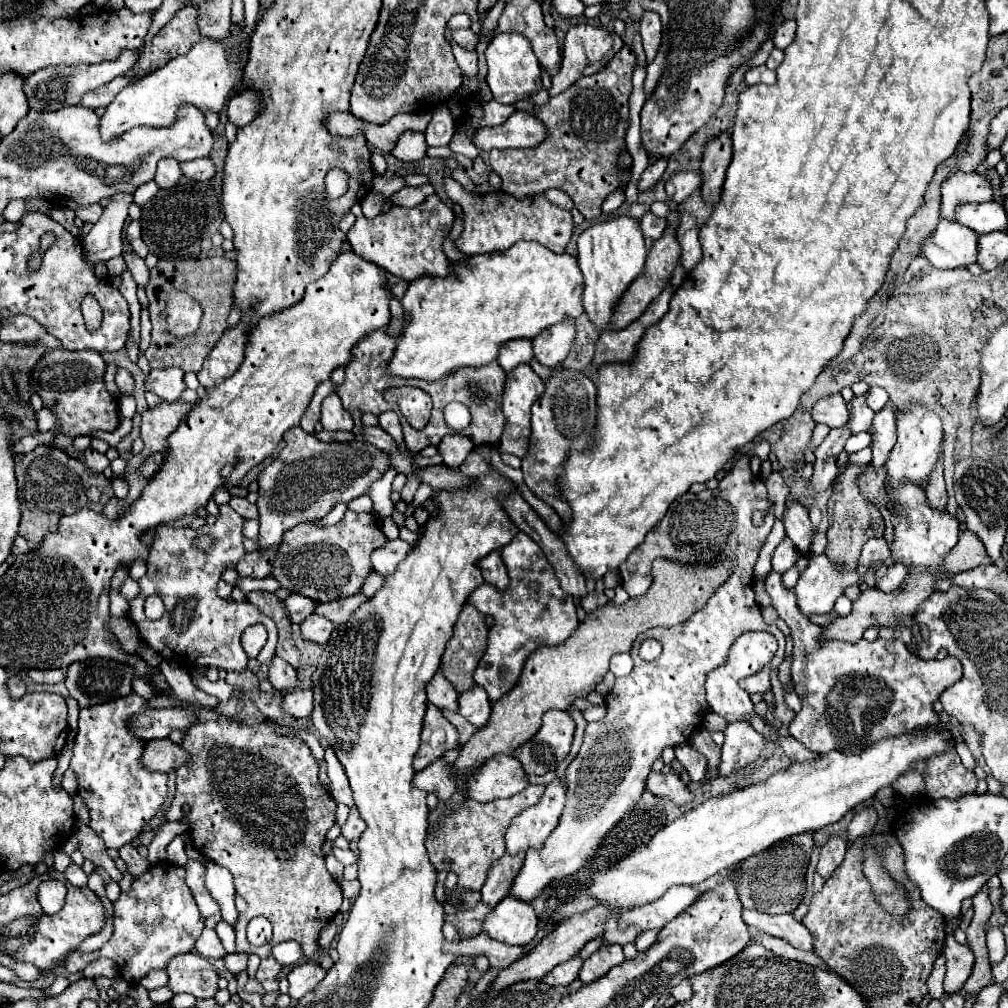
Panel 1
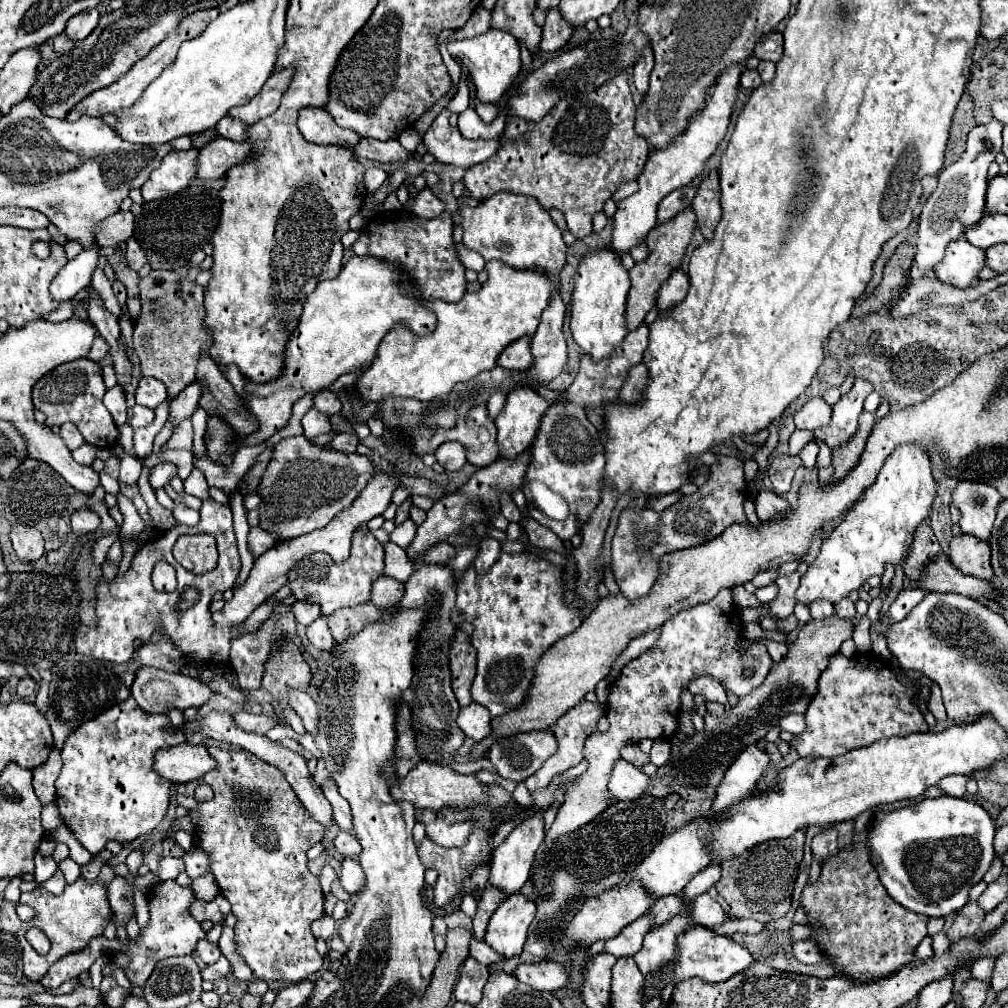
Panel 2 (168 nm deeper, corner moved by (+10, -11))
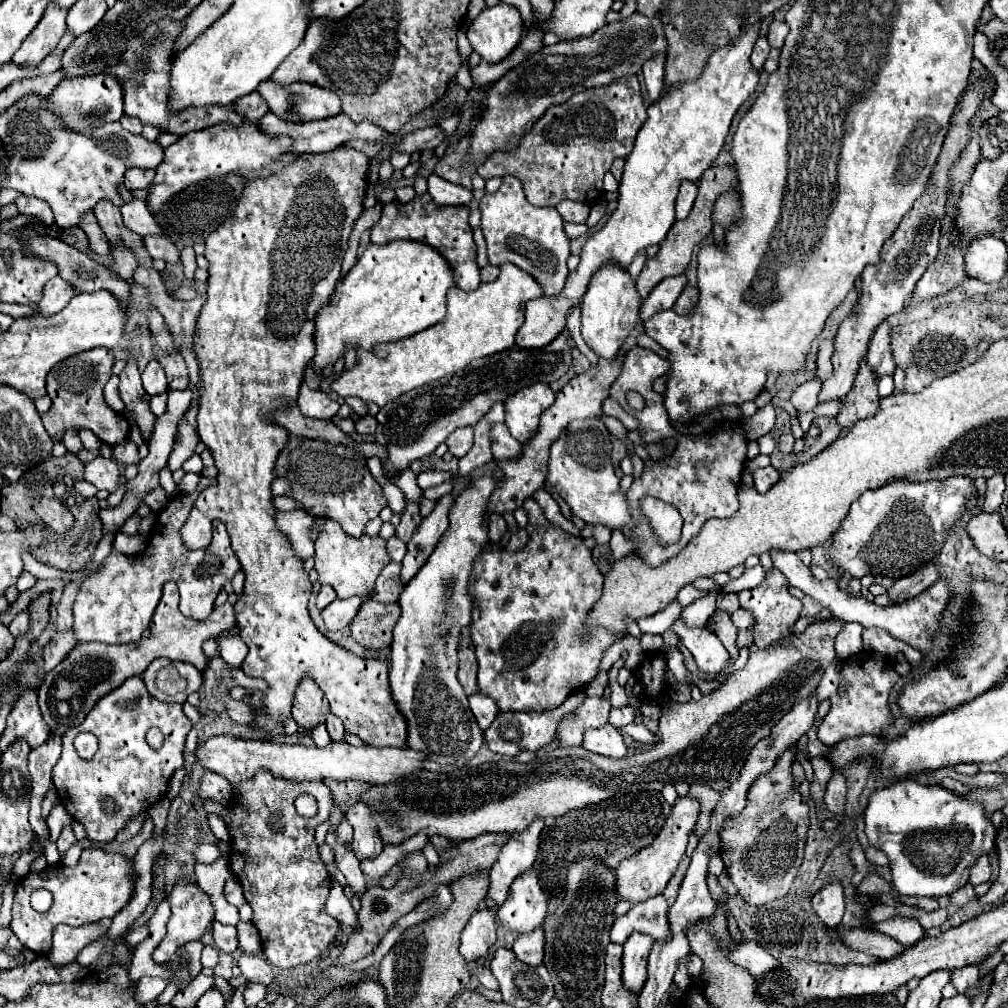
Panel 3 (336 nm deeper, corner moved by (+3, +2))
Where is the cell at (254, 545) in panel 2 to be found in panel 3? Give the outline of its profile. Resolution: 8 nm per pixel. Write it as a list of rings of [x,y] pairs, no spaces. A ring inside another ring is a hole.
[[[302,510],[276,512],[276,526],[284,530],[284,534],[288,534],[288,540],[292,542],[292,550],[296,550],[296,556],[302,562],[314,556],[314,540],[310,538],[312,522],[314,522],[314,516]]]

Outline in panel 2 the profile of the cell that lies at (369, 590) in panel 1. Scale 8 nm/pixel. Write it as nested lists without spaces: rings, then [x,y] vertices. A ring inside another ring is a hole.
[[[381,575],[381,579],[377,579],[373,583],[373,589],[371,589],[371,603],[385,609],[385,607],[393,607],[403,595],[403,583],[393,579],[393,577],[387,577],[387,575]]]

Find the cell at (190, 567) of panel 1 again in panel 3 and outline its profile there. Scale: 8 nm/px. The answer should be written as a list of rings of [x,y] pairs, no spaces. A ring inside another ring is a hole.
[[[200,478],[196,492],[176,494],[158,514],[148,541],[148,548],[138,556],[124,556],[116,550],[102,566],[82,582],[74,602],[74,634],[78,642],[128,644],[140,640],[160,602],[162,586],[174,580],[180,588],[180,612],[192,620],[206,620],[214,610],[214,598],[226,582],[240,570],[240,562],[230,546],[228,530],[222,520],[214,520],[214,538],[208,550],[188,550],[180,540],[180,528],[186,522],[198,494],[216,484],[214,478]]]

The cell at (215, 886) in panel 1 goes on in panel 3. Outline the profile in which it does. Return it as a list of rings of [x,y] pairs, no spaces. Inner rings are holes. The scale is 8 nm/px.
[[[238,922],[236,924],[238,928],[238,944],[240,944],[240,950],[244,954],[260,954],[262,952],[262,944],[260,944],[260,936],[258,936],[258,930],[252,926],[252,922]]]

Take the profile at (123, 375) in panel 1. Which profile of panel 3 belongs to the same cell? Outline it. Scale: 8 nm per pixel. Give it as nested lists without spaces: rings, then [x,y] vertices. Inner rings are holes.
[[[112,376],[104,386],[104,398],[106,398],[106,404],[112,406],[112,410],[124,412],[124,402],[120,402],[120,392],[118,392],[118,376]]]

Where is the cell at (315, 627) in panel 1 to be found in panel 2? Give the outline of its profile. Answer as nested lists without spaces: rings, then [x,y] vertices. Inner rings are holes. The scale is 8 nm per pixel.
[[[321,615],[317,621],[313,621],[313,625],[307,627],[307,637],[321,651],[331,649],[335,645],[335,639],[333,639],[329,625],[327,625],[327,615]]]

